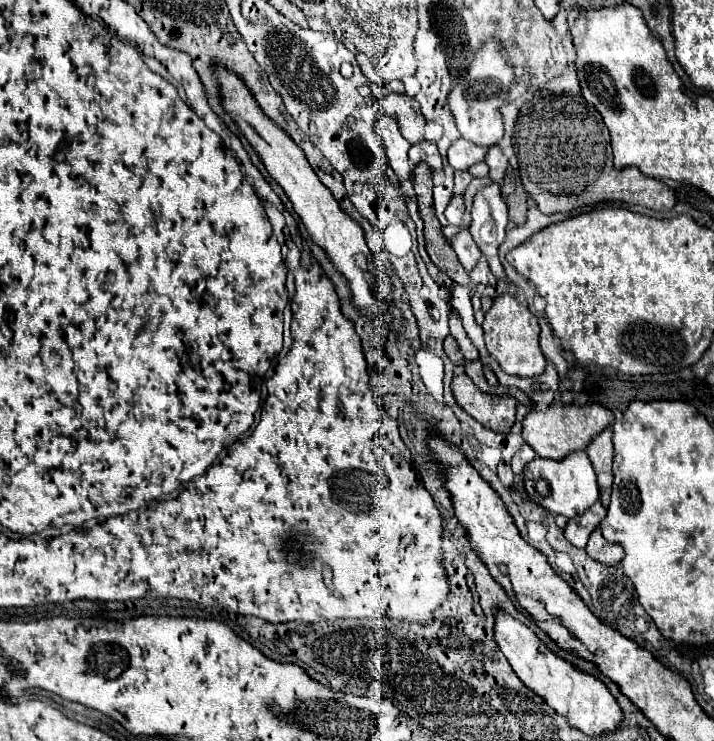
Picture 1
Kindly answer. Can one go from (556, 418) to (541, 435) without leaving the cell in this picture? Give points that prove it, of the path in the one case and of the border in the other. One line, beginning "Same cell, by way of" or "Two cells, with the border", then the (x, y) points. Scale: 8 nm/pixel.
Same cell, by way of (548, 427)

